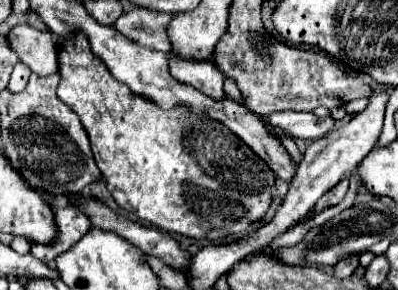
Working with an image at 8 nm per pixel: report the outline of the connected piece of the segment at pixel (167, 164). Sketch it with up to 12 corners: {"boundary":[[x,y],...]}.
{"boundary":[[63,41],[57,97],[119,207],[237,237],[275,175],[221,123],[161,111]]}

